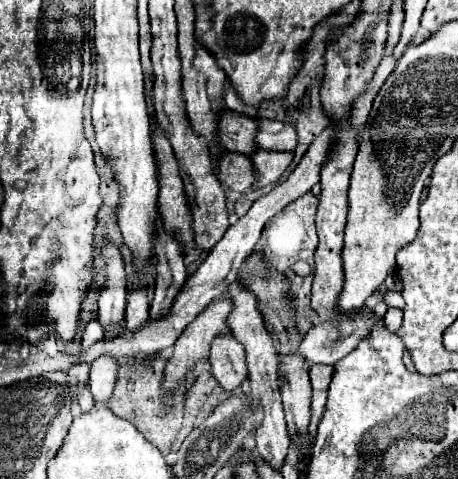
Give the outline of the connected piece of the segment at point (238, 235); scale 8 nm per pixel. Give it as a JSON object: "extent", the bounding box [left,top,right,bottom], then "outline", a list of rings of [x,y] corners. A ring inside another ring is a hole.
{"extent":[72,129,332,365],"outline":[[[326,129],[324,133],[320,133],[320,137],[314,137],[312,145],[304,153],[304,157],[300,159],[296,169],[288,175],[288,179],[284,183],[280,183],[278,187],[274,187],[268,195],[264,195],[258,201],[254,201],[250,211],[244,217],[236,219],[234,225],[228,227],[226,235],[206,255],[206,259],[200,263],[200,267],[186,279],[186,283],[182,285],[182,289],[178,291],[178,295],[174,297],[170,309],[164,315],[160,315],[156,319],[146,319],[146,323],[142,323],[136,329],[128,329],[126,325],[122,325],[118,335],[102,337],[94,345],[90,345],[84,353],[80,351],[76,357],[72,357],[74,359],[72,365],[76,365],[76,363],[92,365],[100,355],[110,355],[110,357],[116,357],[118,361],[124,361],[128,357],[150,357],[150,355],[154,355],[158,351],[164,351],[166,347],[172,347],[176,343],[176,339],[180,337],[180,333],[186,329],[186,325],[192,323],[192,319],[196,315],[200,315],[210,305],[210,301],[214,297],[220,297],[220,293],[224,293],[238,279],[242,263],[248,257],[248,253],[252,253],[252,247],[260,239],[260,233],[262,233],[264,225],[276,213],[280,213],[288,203],[292,203],[300,195],[308,193],[320,181],[320,161],[324,161],[324,153],[328,151],[328,133],[332,133],[332,129]]]}

